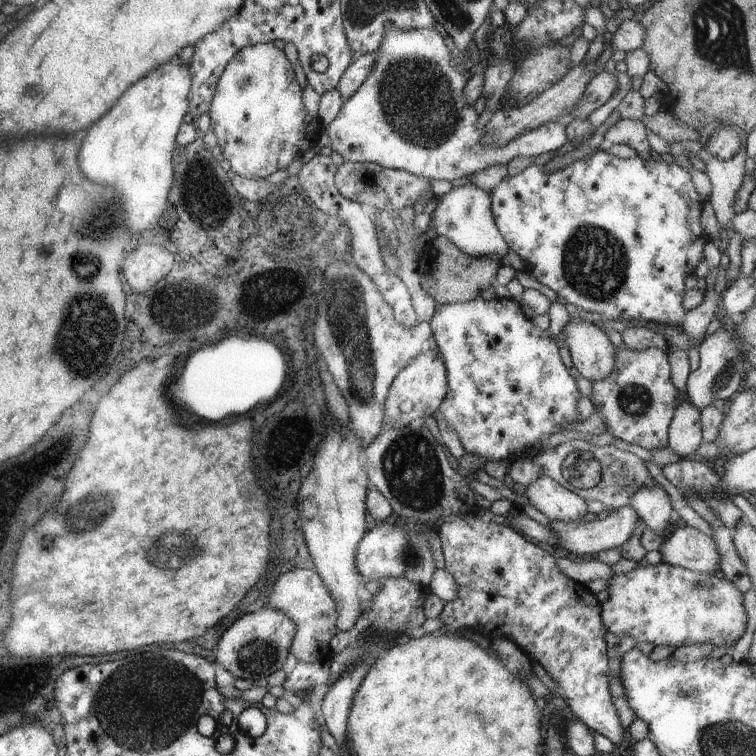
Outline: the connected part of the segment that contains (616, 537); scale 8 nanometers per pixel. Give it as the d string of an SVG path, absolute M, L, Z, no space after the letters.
M629 505L608 511L603 518L591 521L579 521L566 523L563 521L550 521L546 526L559 537L559 546L570 554L578 556L598 555L599 552L617 552L620 546L627 543L641 522L640 516Z

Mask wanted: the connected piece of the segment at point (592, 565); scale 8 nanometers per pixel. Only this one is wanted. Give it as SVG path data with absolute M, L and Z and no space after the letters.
M567 555L560 556L556 562L560 570L576 583L600 578L608 582L610 597L604 603L603 622L608 631L619 637L631 636L638 642L650 642L655 647L667 645L676 648L709 643L716 648L734 646L744 634L746 612L742 606L742 594L721 571L698 573L662 562L618 576L598 559L574 562Z

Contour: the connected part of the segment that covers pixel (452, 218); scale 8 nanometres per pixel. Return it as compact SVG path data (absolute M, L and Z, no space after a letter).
M467 184L453 188L448 194L438 198L441 200L431 214L437 236L448 238L472 257L492 257L502 261L509 254L510 246L495 224L494 210L490 210L490 196L478 185Z

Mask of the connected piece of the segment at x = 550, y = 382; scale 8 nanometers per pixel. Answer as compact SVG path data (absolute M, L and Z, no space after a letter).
M477 297L475 300L464 303L438 305L433 320L429 324L431 325L436 341L439 343L438 350L442 352L443 360L446 362L447 384L450 386L450 391L447 393L447 397L439 410L444 414L444 419L448 422L448 426L460 439L467 454L467 461L484 463L492 460L508 460L512 464L516 459L519 459L517 457L524 455L528 448L532 448L536 443L544 442L551 435L558 433L558 430L562 426L584 420L582 413L578 414L578 400L582 398L582 394L580 394L580 390L576 386L576 380L568 372L568 368L562 364L562 358L558 354L556 339L549 334L548 330L542 331L540 328L537 328L523 312L519 302L513 299L497 297L492 301L488 301Z

